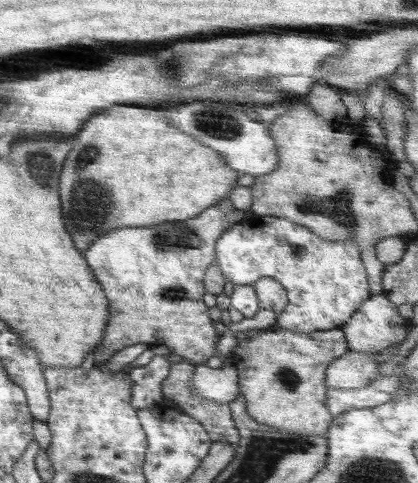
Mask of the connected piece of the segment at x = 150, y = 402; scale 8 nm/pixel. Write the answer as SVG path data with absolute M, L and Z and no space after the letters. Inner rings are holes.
M168 355L153 356L147 365L135 367L130 370L131 381L131 407L138 412L139 409L149 409L163 401L163 380L169 375L171 361Z

